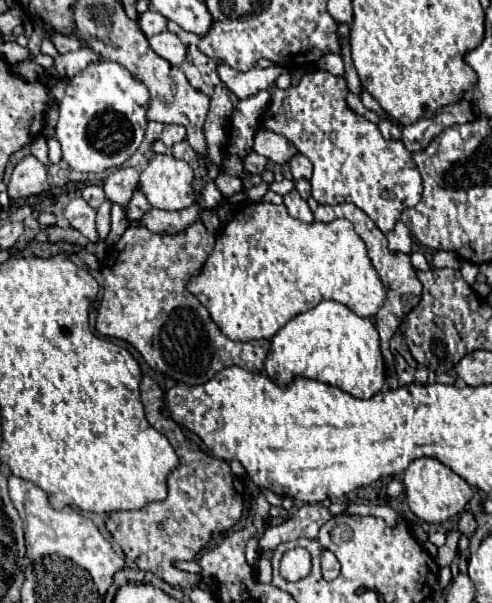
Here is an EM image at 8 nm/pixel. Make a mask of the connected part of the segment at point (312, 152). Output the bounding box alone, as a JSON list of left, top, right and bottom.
[263,71,423,233]

